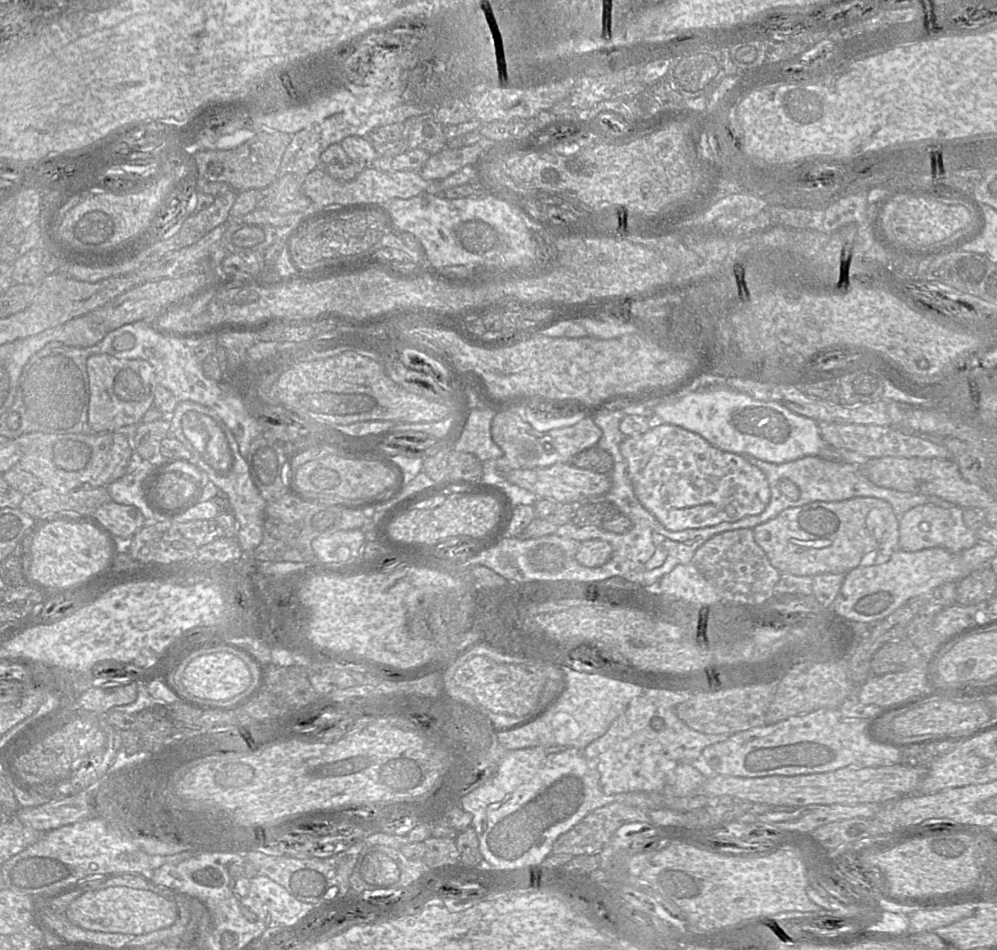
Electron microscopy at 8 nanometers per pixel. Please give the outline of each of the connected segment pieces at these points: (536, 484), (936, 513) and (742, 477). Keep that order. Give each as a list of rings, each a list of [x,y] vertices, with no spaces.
[[[557,463],[545,468],[511,470],[507,474],[507,480],[532,492],[538,498],[553,500],[560,504],[582,503],[601,497],[611,488],[611,471],[597,473],[577,468],[570,463]]]
[[[922,504],[915,506],[904,513],[899,523],[899,549],[915,552],[927,548],[943,548],[953,553],[973,547],[978,542],[977,532],[968,528],[963,521],[964,508],[954,506],[942,508],[933,504]]]
[[[653,422],[653,427],[646,433],[625,437],[620,444],[620,452],[626,460],[637,499],[670,531],[710,527],[757,515],[770,499],[770,488],[764,473],[746,457],[722,451],[699,434],[676,425]]]

